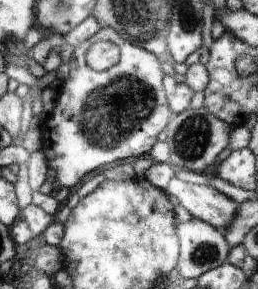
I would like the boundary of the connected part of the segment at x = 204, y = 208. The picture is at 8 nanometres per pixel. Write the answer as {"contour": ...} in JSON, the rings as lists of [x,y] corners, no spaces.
{"contour":[[[176,176],[168,181],[166,193],[174,195],[193,214],[195,220],[202,219],[218,228],[233,224],[240,208],[234,199],[226,197],[221,191],[204,184],[188,185]]]}

